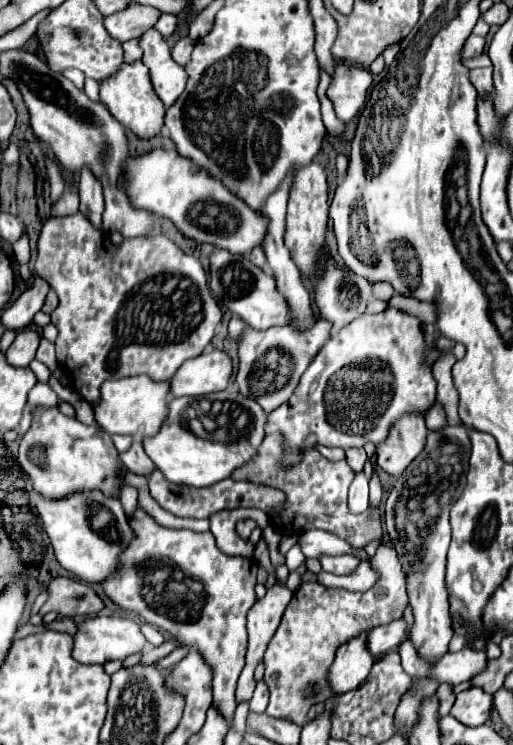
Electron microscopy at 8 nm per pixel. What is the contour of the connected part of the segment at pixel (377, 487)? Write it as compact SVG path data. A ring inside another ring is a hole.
M374 472L372 480L370 480L370 508L378 508L380 498L382 498L382 484L378 480L378 474Z

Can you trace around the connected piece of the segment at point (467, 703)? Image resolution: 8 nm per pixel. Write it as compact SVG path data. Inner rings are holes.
M468 688L456 696L450 714L466 726L482 726L488 718L490 706L492 706L492 696L488 696L480 688Z

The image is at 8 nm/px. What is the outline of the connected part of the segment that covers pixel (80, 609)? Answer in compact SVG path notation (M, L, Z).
M54 578L48 586L48 602L42 606L46 612L58 612L68 618L92 616L104 608L102 598L92 586L82 584L74 578Z

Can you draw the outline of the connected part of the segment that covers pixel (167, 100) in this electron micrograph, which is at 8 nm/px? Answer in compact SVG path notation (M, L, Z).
M154 28L146 30L140 38L140 48L144 50L142 62L150 68L152 84L166 106L172 106L174 100L184 92L188 74L178 66L170 56L168 42Z

